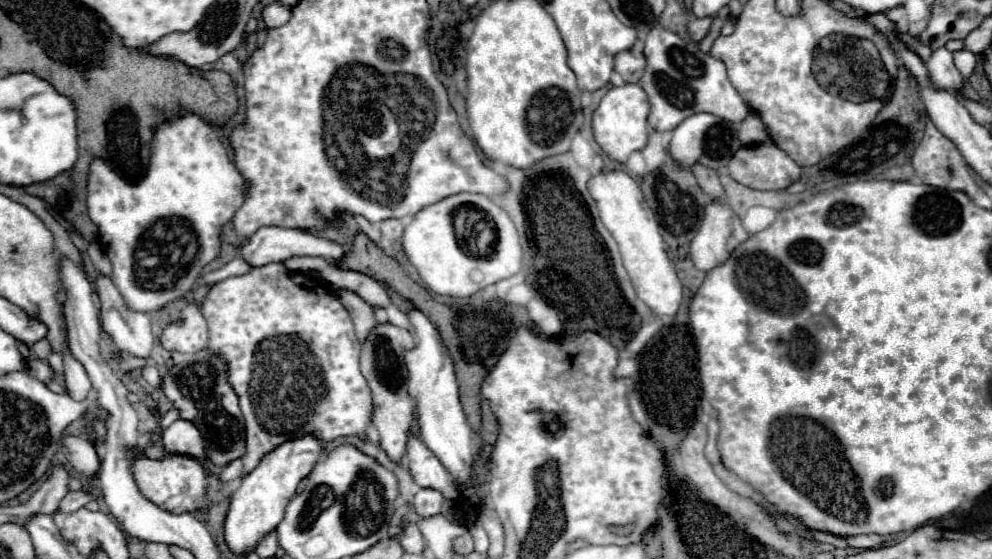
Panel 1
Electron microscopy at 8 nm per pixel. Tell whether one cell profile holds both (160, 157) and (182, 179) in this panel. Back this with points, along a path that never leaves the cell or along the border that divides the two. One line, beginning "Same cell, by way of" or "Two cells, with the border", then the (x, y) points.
Same cell, by way of (180, 180)

